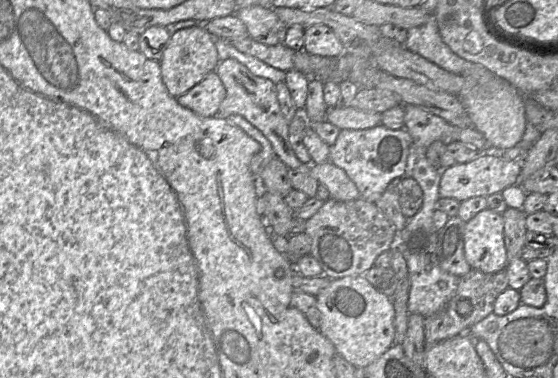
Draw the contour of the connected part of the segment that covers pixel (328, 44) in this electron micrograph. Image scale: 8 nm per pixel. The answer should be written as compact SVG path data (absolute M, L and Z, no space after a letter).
M314 24L304 30L304 48L313 55L336 57L344 53L344 47L334 33L325 24Z

